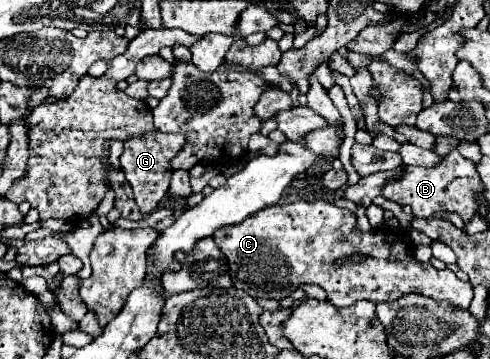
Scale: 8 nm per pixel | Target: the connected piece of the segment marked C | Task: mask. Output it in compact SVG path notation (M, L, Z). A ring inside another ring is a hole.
M297 201L289 205L271 205L257 213L253 213L249 219L235 223L233 227L221 227L213 233L213 241L217 247L225 253L229 261L229 273L235 289L249 293L251 297L267 297L267 299L283 299L291 291L295 291L303 283L315 283L325 289L327 299L335 307L349 307L359 299L367 299L373 303L381 301L395 301L401 295L407 293L419 293L425 297L431 297L435 301L447 301L453 307L469 309L469 303L473 299L471 283L463 283L457 279L457 275L449 269L437 271L431 263L419 263L413 257L413 245L407 239L405 233L391 233L385 229L373 229L365 235L353 235L351 229L355 227L357 219L351 211L341 209L329 201ZM349 253L365 253L369 255L363 263L347 263L341 267L335 267L335 259L349 255Z

